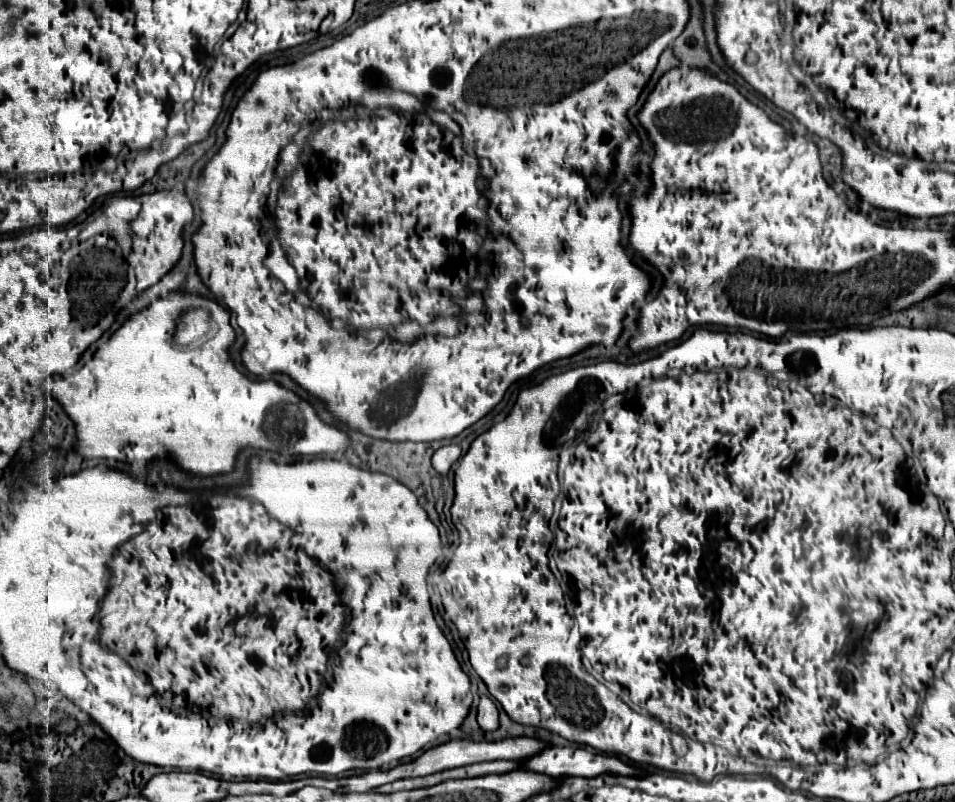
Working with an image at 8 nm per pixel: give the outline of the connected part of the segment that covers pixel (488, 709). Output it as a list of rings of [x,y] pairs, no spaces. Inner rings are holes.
[[[480,697],[480,703],[478,703],[478,725],[484,729],[484,731],[494,731],[498,729],[498,709],[496,705],[492,703],[492,699],[488,697]]]

